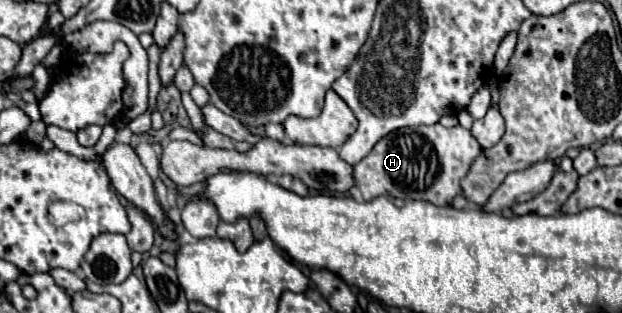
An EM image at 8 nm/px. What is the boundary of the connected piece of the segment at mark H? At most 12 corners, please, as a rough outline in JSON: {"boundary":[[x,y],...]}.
{"boundary":[[460,124],[400,128],[354,166],[378,196],[448,206],[482,152]]}

